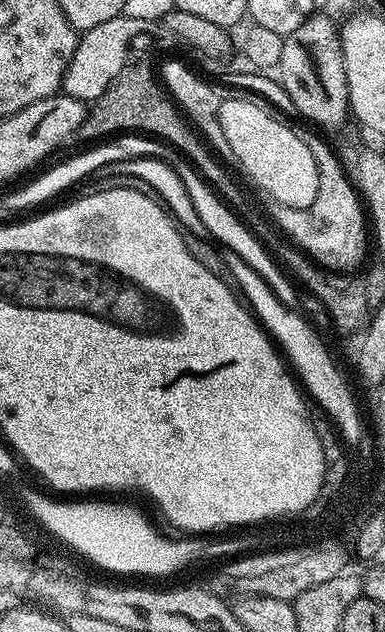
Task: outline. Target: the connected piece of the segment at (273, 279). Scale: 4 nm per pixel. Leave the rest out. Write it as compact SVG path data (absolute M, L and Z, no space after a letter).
M178 159L173 162L173 166L176 175L180 179L180 183L184 183L184 187L192 199L192 207L196 207L196 211L204 223L207 234L211 238L214 236L219 241L219 246L228 248L236 255L243 257L252 267L252 271L256 271L260 275L260 279L264 279L264 283L268 283L268 287L278 296L282 305L297 306L299 304L300 293L296 288L295 282L283 272L279 262L274 257L270 258L262 250L263 242L231 212L226 201L203 180L194 165L185 159Z

